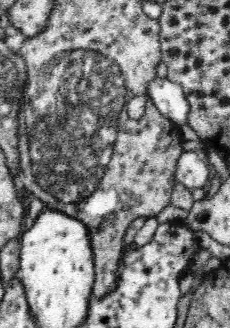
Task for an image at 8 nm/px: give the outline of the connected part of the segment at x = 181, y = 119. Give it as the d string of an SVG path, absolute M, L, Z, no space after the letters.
M167 78L154 79L149 84L148 94L154 106L160 113L178 126L188 123L190 104L186 101L186 94L178 83L173 83Z

